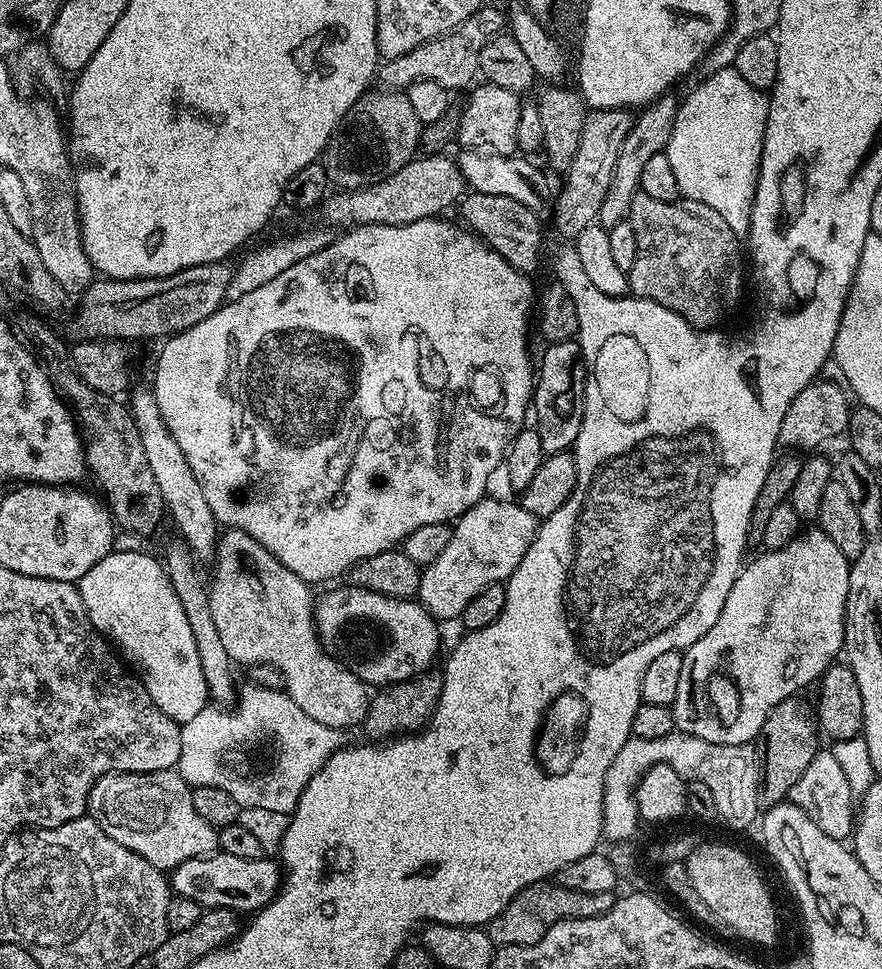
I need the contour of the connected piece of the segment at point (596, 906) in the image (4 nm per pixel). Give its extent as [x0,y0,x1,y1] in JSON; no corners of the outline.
[486,882,614,946]

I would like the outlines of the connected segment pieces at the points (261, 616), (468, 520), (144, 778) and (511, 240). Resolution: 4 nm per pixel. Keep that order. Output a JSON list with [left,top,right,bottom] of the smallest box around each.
[[208,528,370,730],[418,498,538,621],[87,770,220,870],[459,191,541,274]]

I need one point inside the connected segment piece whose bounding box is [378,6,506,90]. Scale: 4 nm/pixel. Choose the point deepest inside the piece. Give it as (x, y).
(453, 60)

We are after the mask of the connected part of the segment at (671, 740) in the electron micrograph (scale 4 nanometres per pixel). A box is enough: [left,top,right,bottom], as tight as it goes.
[603,731,760,841]

